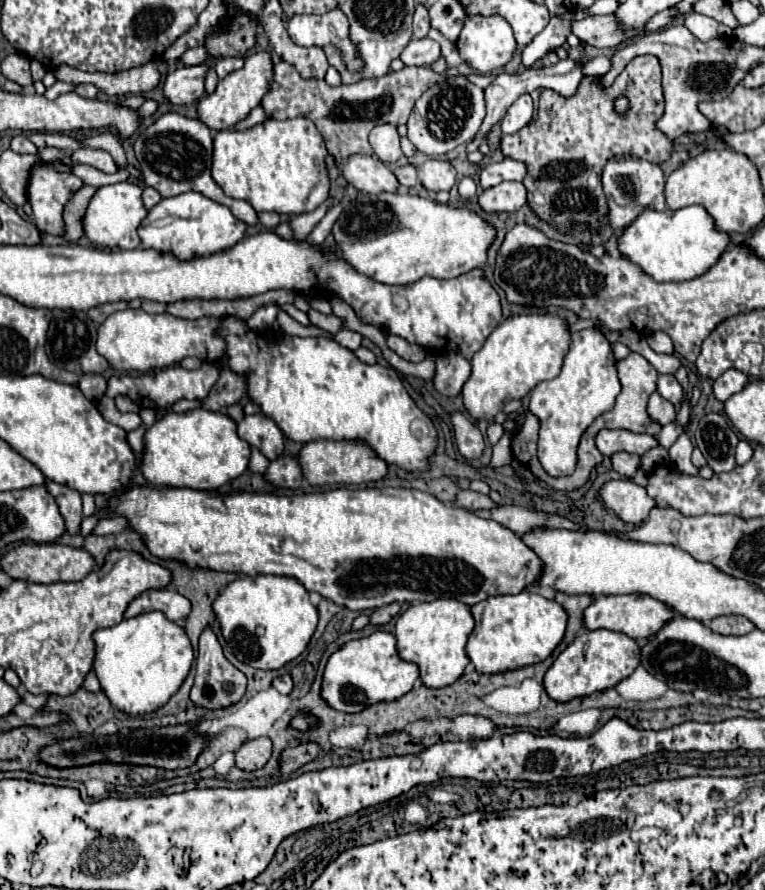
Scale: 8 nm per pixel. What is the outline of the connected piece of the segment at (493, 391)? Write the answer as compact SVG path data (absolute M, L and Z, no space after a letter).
M524 314L504 320L470 360L472 372L462 388L464 408L472 418L492 422L510 400L524 398L536 384L556 378L568 346L568 324L554 314Z

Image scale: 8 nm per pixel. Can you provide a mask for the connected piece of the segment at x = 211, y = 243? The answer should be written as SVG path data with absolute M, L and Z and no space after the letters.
M186 192L172 198L162 198L158 206L148 210L148 216L138 226L142 248L152 248L160 254L172 254L178 260L190 260L194 256L210 256L238 244L246 234L246 224L240 222L230 208L198 194Z

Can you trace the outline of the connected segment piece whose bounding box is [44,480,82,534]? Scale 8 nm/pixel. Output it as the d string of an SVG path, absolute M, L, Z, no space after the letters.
M46 480L44 486L46 486L46 490L50 490L50 494L54 494L54 500L58 502L60 514L62 514L62 518L66 522L66 530L70 534L78 534L80 532L80 520L82 520L80 492L68 488L68 486L56 484L52 480Z

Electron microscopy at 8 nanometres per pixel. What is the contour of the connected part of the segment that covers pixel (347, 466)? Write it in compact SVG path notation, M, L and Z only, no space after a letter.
M318 440L308 442L296 454L298 464L302 466L302 476L312 486L330 486L330 484L366 484L380 480L388 464L380 460L366 444L362 442L332 442L332 440Z

